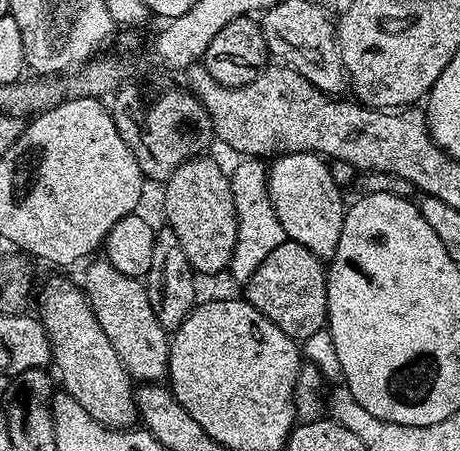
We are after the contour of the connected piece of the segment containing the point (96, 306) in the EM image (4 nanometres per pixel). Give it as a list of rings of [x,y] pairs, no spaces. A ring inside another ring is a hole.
[[[104,258],[91,259],[86,266],[86,301],[90,303],[92,314],[96,314],[96,322],[100,322],[100,330],[104,330],[108,342],[112,342],[112,350],[116,350],[116,358],[120,358],[124,370],[128,370],[135,382],[157,384],[165,381],[171,375],[170,336],[168,330],[160,326],[152,302],[148,302],[145,283],[139,277],[116,270],[116,266]]]

